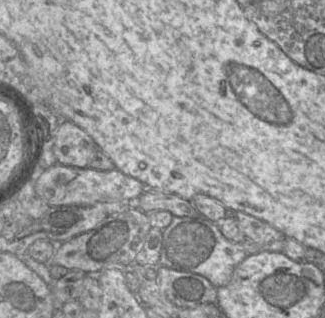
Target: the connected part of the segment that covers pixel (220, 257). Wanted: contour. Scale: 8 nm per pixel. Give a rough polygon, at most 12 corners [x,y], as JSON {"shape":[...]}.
{"shape":[[174,216],[159,265],[228,284],[247,256],[204,216]]}

